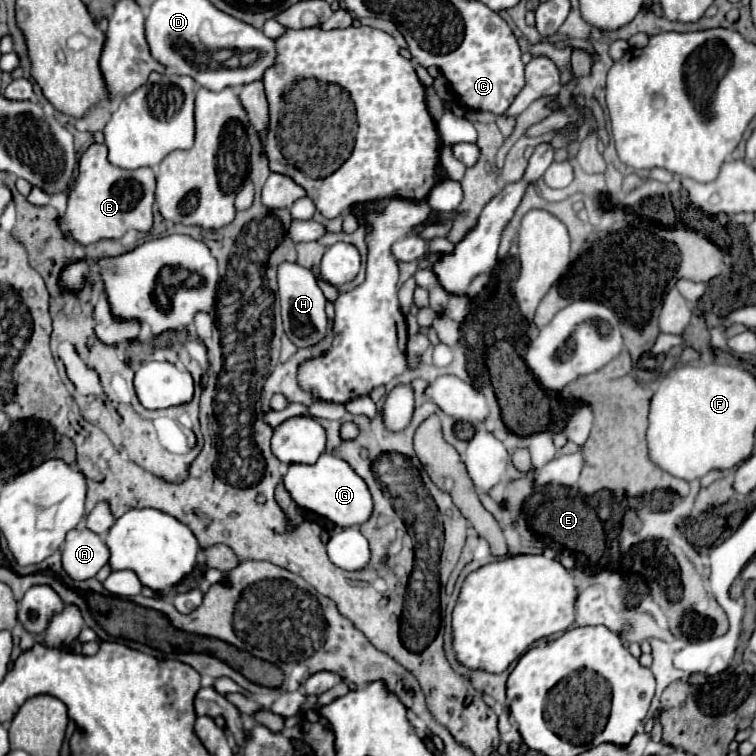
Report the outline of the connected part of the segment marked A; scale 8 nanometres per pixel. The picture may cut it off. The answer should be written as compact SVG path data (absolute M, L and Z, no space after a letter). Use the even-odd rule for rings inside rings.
M80 527L66 535L62 565L72 579L86 581L94 577L108 563L108 557L110 551L106 549L106 543L96 533L90 533L90 529Z

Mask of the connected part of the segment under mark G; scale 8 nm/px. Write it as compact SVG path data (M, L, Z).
M322 453L314 465L290 465L284 475L284 485L298 507L314 511L340 527L366 523L374 507L364 479L344 459L332 453Z

